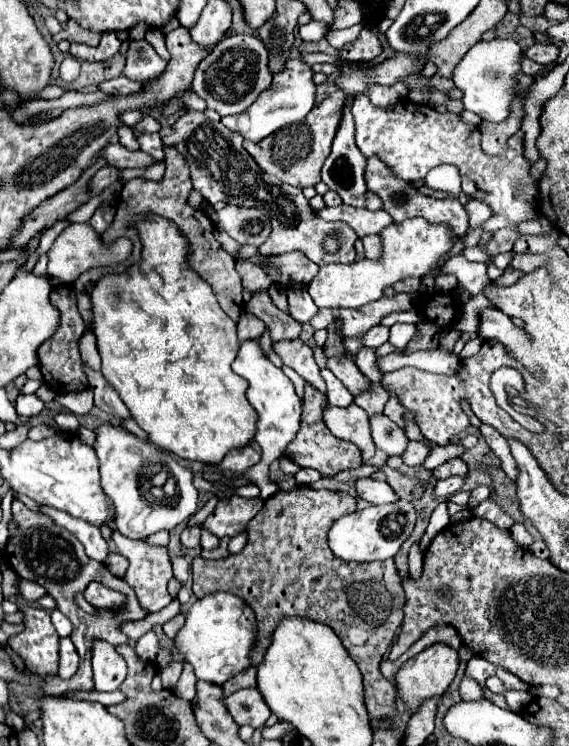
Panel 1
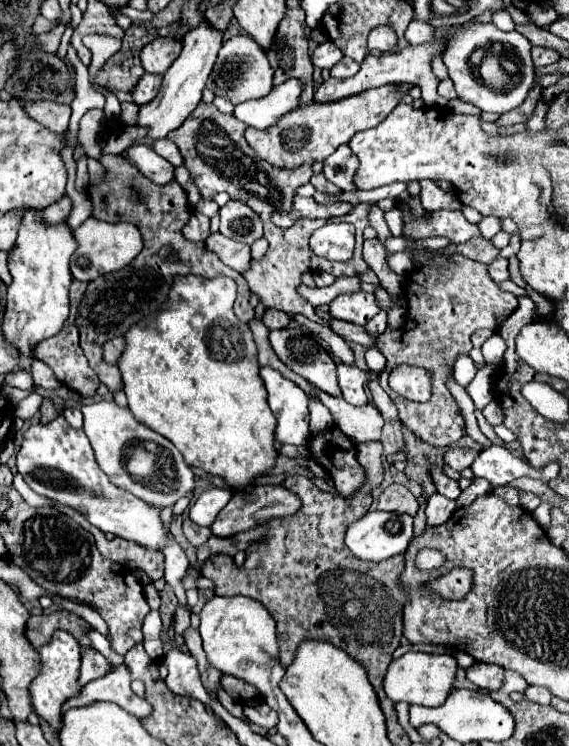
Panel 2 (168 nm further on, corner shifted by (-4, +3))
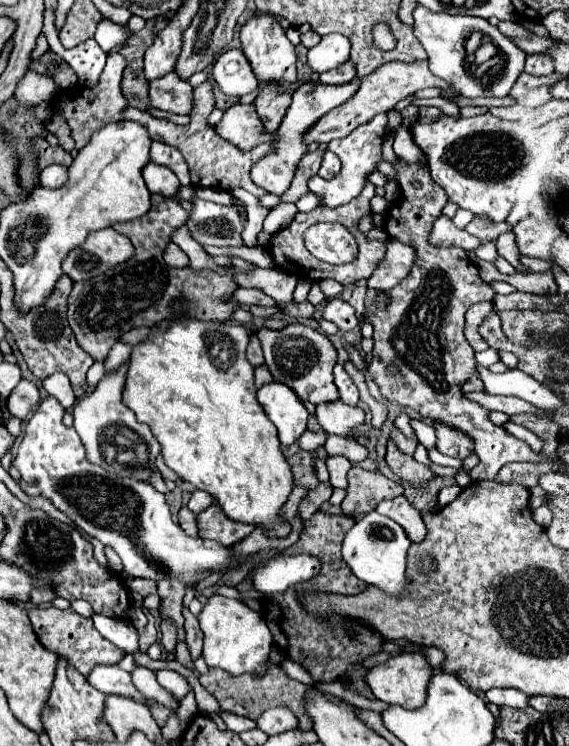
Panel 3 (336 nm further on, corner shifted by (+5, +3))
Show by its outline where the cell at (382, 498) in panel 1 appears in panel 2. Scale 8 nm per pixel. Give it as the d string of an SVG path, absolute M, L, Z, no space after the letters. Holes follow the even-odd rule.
M393 483L379 495L379 509L381 511L391 511L391 513L407 513L407 515L417 515L419 503L411 495L411 491L403 485Z

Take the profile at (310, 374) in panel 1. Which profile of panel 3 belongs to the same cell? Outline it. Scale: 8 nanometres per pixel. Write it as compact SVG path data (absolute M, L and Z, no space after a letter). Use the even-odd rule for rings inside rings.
M290 323L282 329L258 329L256 331L262 351L264 351L264 361L270 373L274 375L276 381L288 385L294 389L294 393L310 401L314 405L326 403L326 401L336 401L338 399L338 389L332 381L332 367L336 363L336 349L328 341L326 335L318 333L316 329L300 323Z

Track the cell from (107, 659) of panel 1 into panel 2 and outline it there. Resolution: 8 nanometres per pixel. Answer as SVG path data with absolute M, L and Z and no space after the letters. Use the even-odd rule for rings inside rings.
M125 665L113 667L109 675L83 685L81 695L72 697L63 705L63 713L70 708L91 705L97 701L117 703L121 709L139 719L145 719L153 713L153 707L143 697L135 697L135 693L131 691L131 675Z

